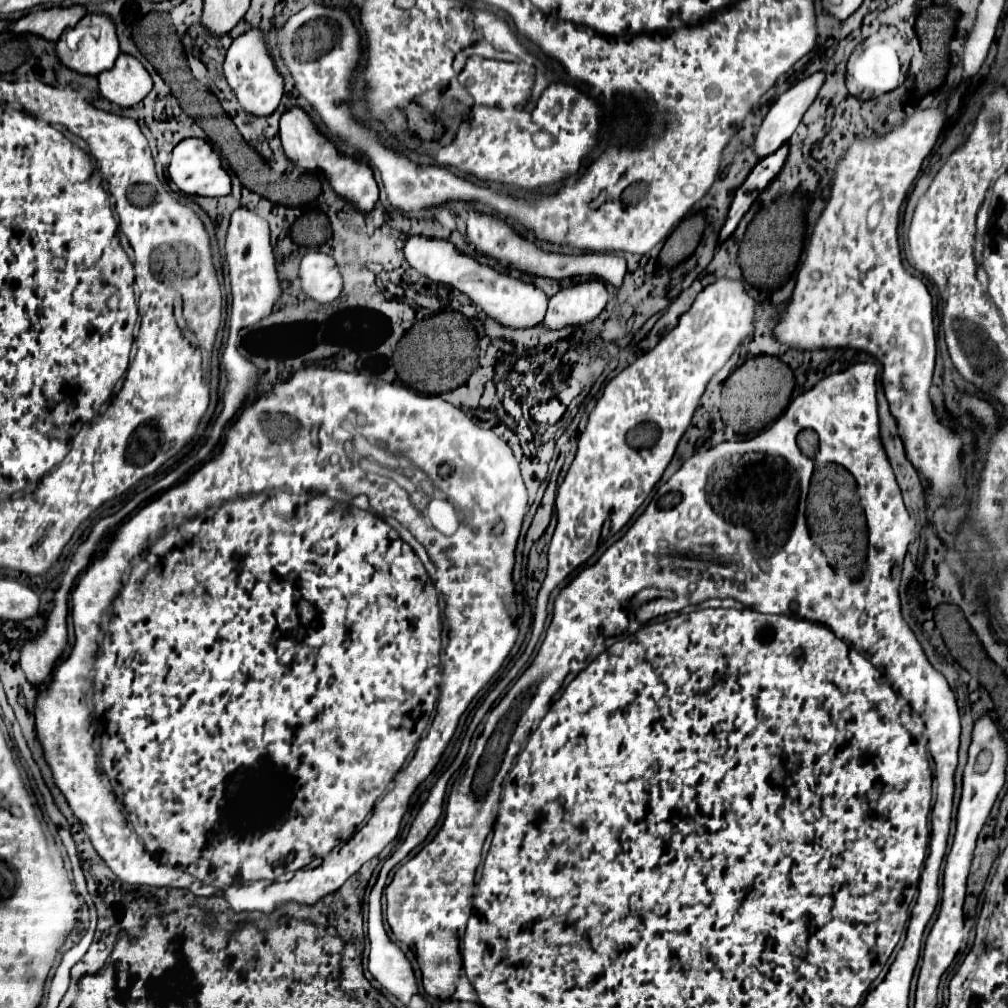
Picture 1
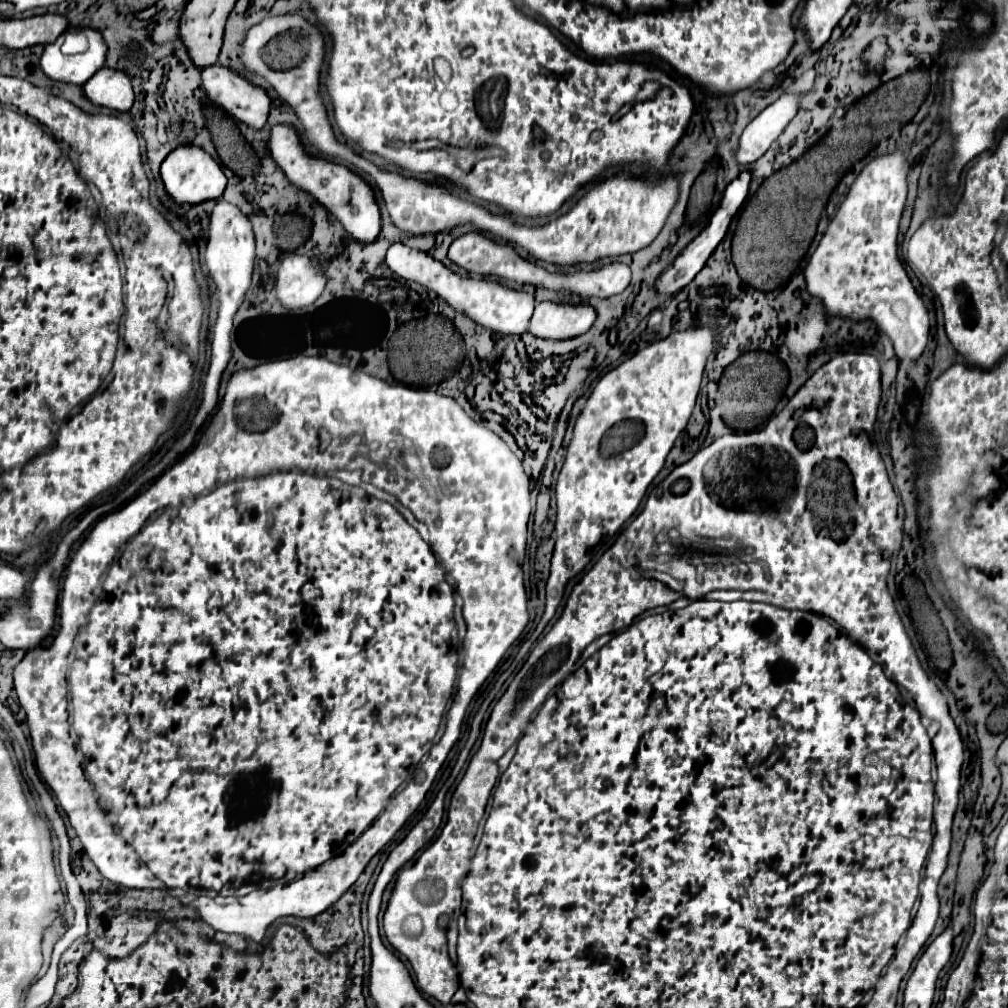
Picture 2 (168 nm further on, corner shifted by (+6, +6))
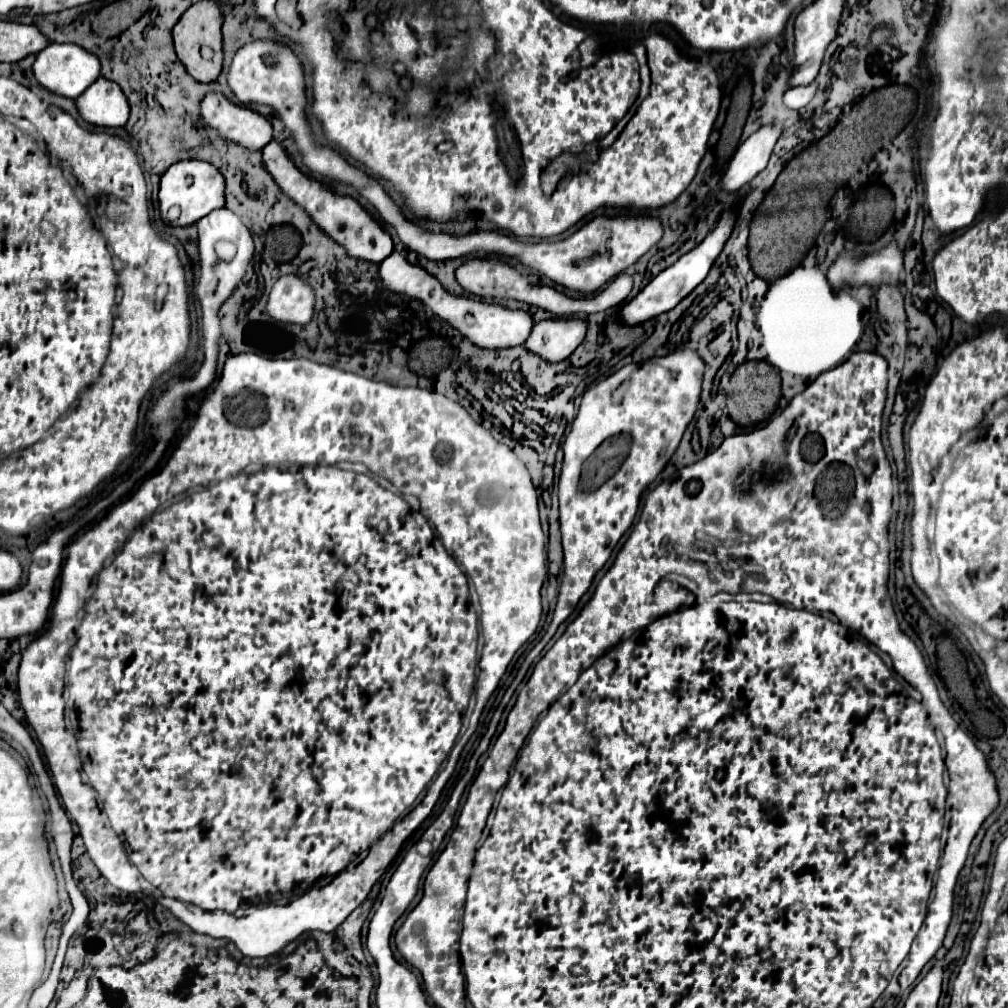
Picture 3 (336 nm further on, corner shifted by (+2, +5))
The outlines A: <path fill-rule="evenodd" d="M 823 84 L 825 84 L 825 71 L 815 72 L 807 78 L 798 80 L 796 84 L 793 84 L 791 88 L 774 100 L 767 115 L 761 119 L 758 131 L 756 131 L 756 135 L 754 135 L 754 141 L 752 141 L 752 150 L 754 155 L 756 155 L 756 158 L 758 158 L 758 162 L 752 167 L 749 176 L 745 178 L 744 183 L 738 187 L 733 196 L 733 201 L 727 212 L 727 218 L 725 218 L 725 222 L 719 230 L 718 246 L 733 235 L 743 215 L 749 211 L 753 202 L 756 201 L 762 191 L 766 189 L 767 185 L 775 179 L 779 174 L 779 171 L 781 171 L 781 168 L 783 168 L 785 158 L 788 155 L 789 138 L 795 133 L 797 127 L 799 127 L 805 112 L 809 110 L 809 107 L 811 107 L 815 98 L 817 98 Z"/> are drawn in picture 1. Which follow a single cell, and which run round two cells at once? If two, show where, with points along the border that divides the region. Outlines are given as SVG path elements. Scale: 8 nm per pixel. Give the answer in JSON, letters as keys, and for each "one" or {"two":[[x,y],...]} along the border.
{"A":{"two":[[787,144],[783,143],[773,153],[758,160]]}}

